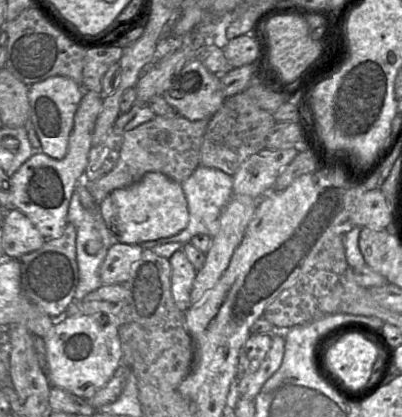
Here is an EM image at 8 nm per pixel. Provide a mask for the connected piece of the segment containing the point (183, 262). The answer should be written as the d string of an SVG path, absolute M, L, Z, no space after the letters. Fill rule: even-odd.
M177 250L169 258L171 264L171 292L175 304L181 311L186 311L190 305L190 292L196 277L196 269L183 250Z

